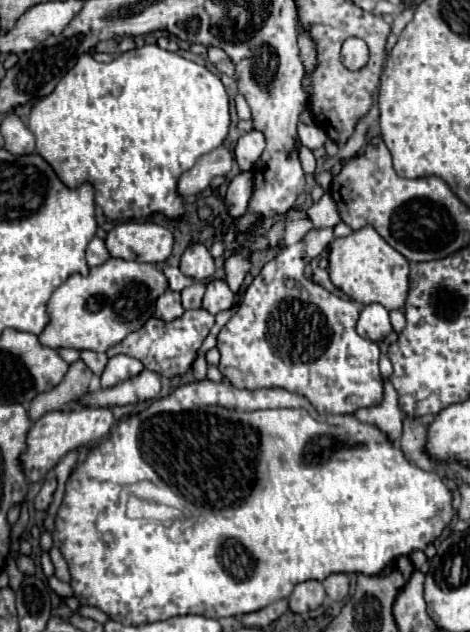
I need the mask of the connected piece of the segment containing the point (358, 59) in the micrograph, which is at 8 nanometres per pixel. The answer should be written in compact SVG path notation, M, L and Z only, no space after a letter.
M350 37L342 45L342 65L350 71L358 71L368 63L368 47L364 41Z

